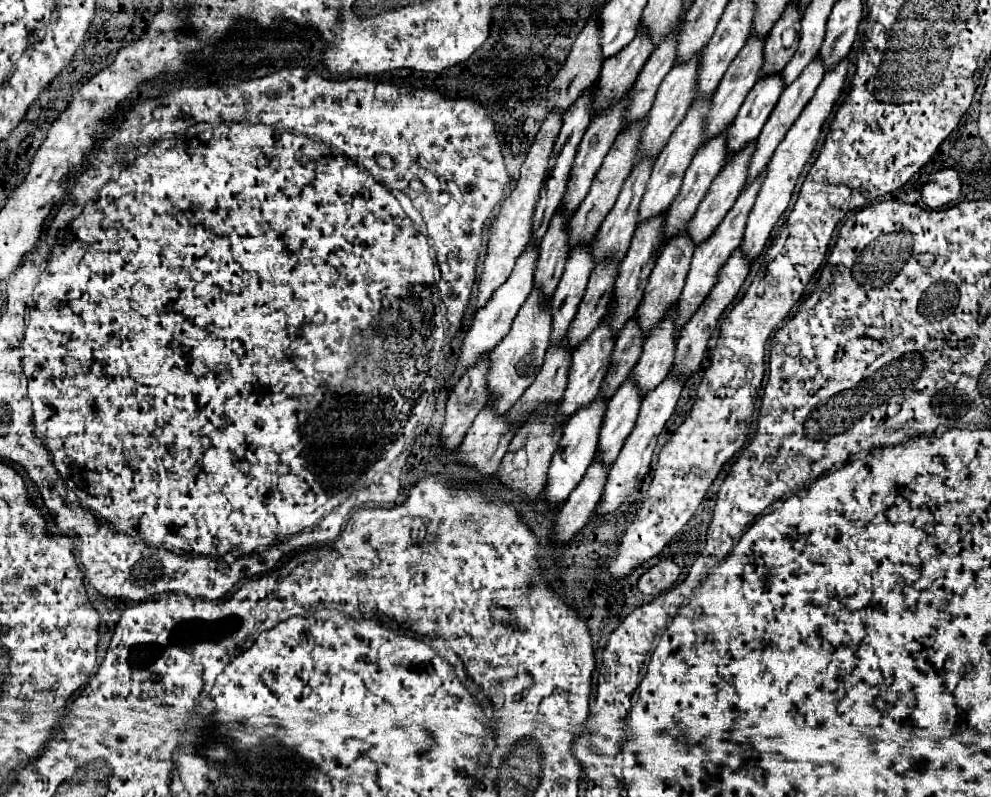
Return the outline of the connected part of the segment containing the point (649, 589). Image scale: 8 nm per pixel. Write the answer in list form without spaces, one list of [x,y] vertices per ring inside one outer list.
[[[661,559],[657,565],[649,567],[637,581],[637,589],[645,595],[659,595],[663,591],[667,591],[669,587],[675,585],[675,581],[679,579],[679,565],[675,565],[669,559]]]

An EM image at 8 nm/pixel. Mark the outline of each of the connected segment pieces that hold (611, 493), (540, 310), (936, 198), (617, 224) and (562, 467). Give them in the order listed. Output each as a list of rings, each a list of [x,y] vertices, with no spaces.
[[[669,373],[655,389],[651,389],[645,397],[643,397],[643,403],[641,403],[641,411],[639,411],[639,417],[637,417],[637,423],[635,423],[635,429],[631,431],[631,435],[627,437],[619,457],[615,459],[615,463],[611,465],[611,471],[609,471],[609,477],[607,477],[607,485],[603,489],[603,499],[601,499],[601,505],[597,507],[595,513],[611,513],[619,507],[619,503],[623,499],[627,499],[643,481],[643,477],[647,475],[649,471],[649,463],[651,463],[651,455],[653,455],[653,449],[655,449],[655,443],[657,443],[657,437],[659,433],[663,431],[665,423],[669,421],[669,417],[673,415],[675,411],[675,405],[677,405],[677,399],[679,399],[679,393],[685,385],[685,375],[683,373]]]
[[[533,287],[531,295],[527,297],[525,305],[519,309],[511,331],[503,337],[503,341],[497,345],[493,351],[493,365],[489,369],[489,393],[499,397],[497,411],[507,413],[525,393],[525,389],[535,381],[537,373],[541,371],[545,351],[549,347],[549,337],[551,337],[551,327],[553,327],[553,313],[551,313],[551,303],[543,295],[541,287]]]
[[[953,169],[937,171],[921,191],[921,199],[929,209],[941,209],[959,197],[961,197],[961,179],[959,173]]]
[[[643,159],[639,161],[633,171],[629,173],[629,177],[625,179],[625,185],[617,197],[617,203],[613,205],[613,209],[607,213],[605,221],[601,223],[599,227],[599,239],[597,239],[597,249],[595,249],[595,261],[603,261],[603,259],[619,259],[619,257],[625,257],[627,249],[629,249],[629,243],[631,243],[631,237],[633,237],[633,231],[637,227],[637,209],[639,209],[639,201],[645,193],[645,185],[649,181],[649,175],[651,175],[651,169],[653,169],[653,163],[651,159]]]
[[[597,395],[597,399],[583,405],[581,409],[577,409],[565,423],[565,437],[561,439],[561,449],[557,449],[557,453],[551,461],[549,473],[547,473],[547,499],[551,505],[567,501],[569,493],[583,479],[583,475],[585,475],[587,467],[591,465],[593,455],[597,451],[597,441],[599,441],[599,431],[601,431],[601,421],[605,417],[605,411],[607,411],[607,399],[603,395]]]

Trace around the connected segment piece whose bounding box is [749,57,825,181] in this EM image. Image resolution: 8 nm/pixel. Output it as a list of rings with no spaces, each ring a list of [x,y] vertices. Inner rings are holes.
[[[815,57],[815,59],[801,71],[801,75],[799,75],[789,87],[785,87],[785,91],[783,91],[781,97],[779,97],[779,103],[775,105],[773,113],[769,115],[769,119],[767,119],[767,123],[765,123],[765,127],[763,127],[763,131],[761,131],[761,135],[759,135],[759,139],[757,139],[757,151],[755,151],[755,155],[753,155],[753,161],[749,163],[749,181],[753,181],[753,177],[757,177],[757,173],[767,167],[767,163],[771,161],[771,157],[773,157],[777,145],[779,145],[781,139],[787,135],[787,131],[791,129],[791,125],[797,121],[797,117],[801,115],[801,111],[803,111],[803,107],[807,105],[807,101],[813,97],[817,85],[819,85],[821,79],[823,79],[823,73],[825,73],[825,65],[821,63],[821,57]]]

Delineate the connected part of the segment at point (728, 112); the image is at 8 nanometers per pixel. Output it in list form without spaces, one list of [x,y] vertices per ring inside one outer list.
[[[753,35],[747,39],[745,47],[739,51],[737,59],[731,61],[727,73],[723,75],[717,91],[715,91],[715,99],[713,99],[713,109],[707,117],[707,129],[705,129],[705,139],[721,133],[727,125],[733,123],[733,117],[737,117],[737,109],[741,107],[741,101],[745,101],[747,93],[753,89],[753,85],[757,83],[757,77],[765,65],[765,39],[759,35]]]

